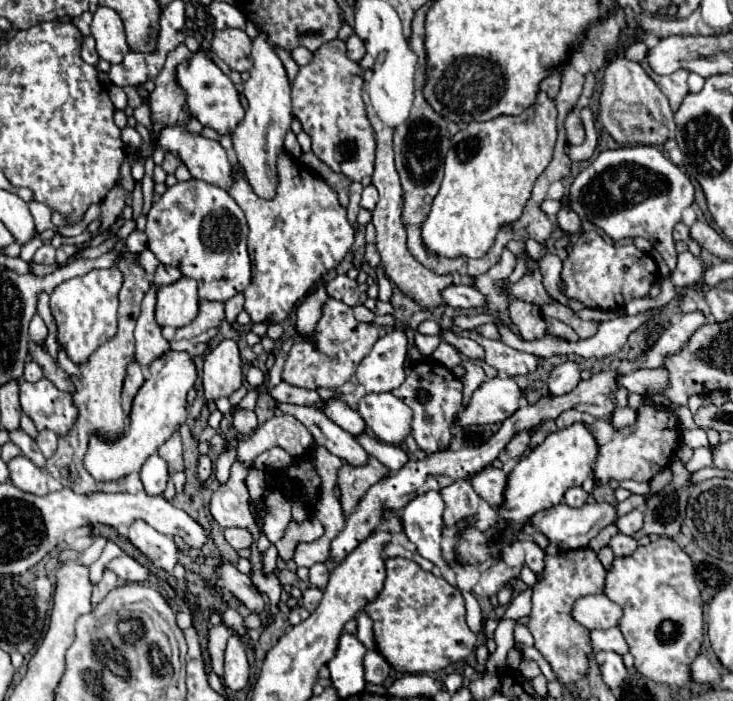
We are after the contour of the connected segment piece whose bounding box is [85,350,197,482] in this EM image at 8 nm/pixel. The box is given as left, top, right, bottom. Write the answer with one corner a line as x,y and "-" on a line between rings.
167,350
151,362
145,384
133,400
129,414
129,426
125,436
115,442
93,438
85,454
85,468
97,482
113,482
127,474
139,472
145,460
157,452
157,448
169,440
169,436
187,420
187,392
195,386
197,368
187,352

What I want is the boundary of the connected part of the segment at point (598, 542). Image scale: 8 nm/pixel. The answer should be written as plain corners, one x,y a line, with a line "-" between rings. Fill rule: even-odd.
611,524
611,526
607,526
607,528
603,528
591,542
589,542
589,548
591,550
595,550
595,552
599,552
603,546
607,546
609,544
609,540
611,540
611,536
615,536
619,532
619,528
615,526
615,524

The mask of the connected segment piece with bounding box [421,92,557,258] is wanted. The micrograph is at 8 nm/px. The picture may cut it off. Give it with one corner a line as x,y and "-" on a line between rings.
545,92
519,116
469,122
451,138
439,194
421,226
423,246
439,258
483,258
497,232
515,222
531,196
533,184
547,168
557,138
557,110

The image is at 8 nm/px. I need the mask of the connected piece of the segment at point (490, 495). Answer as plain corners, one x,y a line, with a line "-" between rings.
487,466
483,472
473,476
471,480
475,492
491,506
501,508
503,506
503,492
507,486
507,474
503,470
497,470
493,466

